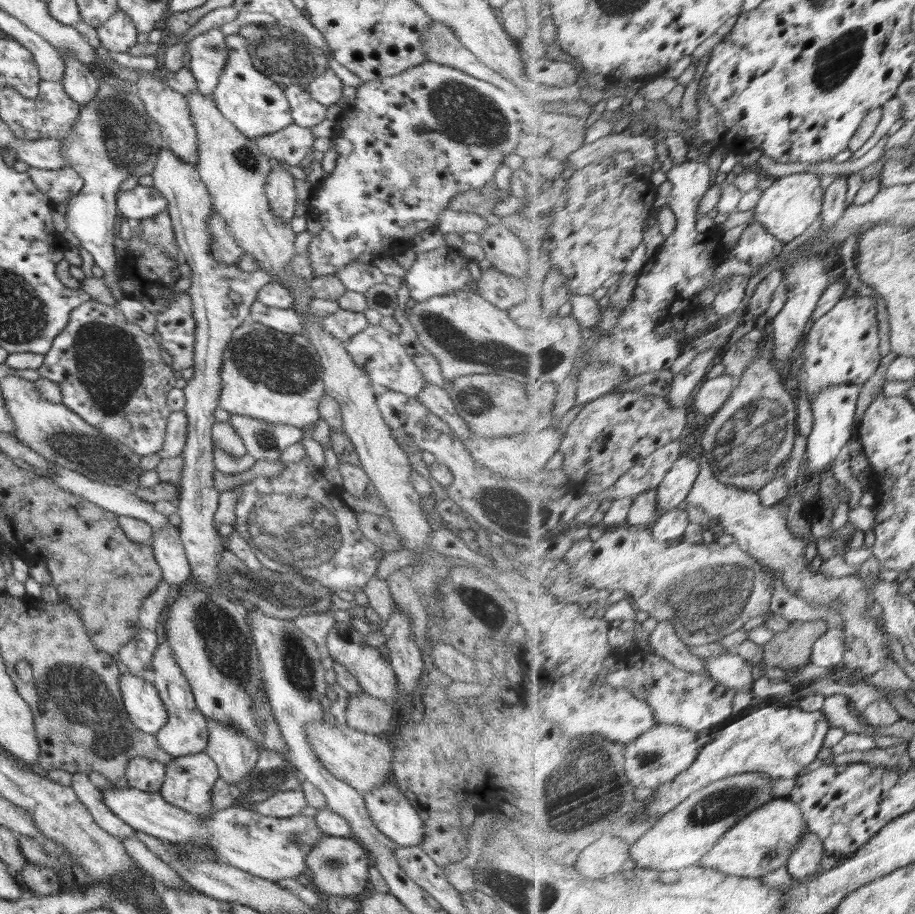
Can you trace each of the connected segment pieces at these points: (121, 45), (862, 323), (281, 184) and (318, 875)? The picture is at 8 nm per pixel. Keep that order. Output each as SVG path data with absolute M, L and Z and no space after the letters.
M118 8L105 23L98 26L97 38L102 47L114 52L127 52L133 47L138 34L130 15Z
M856 296L842 299L826 316L813 322L806 334L800 354L804 358L804 369L800 371L799 386L804 394L814 400L820 392L838 386L838 384L866 384L880 368L882 354L880 354L880 322L878 322L878 304L872 296Z
M271 161L271 172L266 177L264 191L273 216L282 225L290 225L298 199L293 176L283 168L283 161Z
M322 835L312 851L306 855L306 864L314 886L320 893L334 896L356 896L366 888L368 873L373 861L364 846L360 846L353 838Z

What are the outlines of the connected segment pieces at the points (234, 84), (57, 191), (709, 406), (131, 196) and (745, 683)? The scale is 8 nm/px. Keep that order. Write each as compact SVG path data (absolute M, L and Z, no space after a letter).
M238 32L226 35L228 61L220 72L218 84L212 94L216 107L246 138L256 140L266 134L283 131L293 123L289 102L284 90L266 74L258 72L248 54L248 39Z
M26 166L34 185L46 194L54 204L71 198L83 188L82 178L70 166L58 170L46 170Z
M730 374L707 378L696 397L696 410L704 416L716 414L732 398L738 383Z
M136 186L132 190L116 192L115 206L118 214L132 223L167 211L167 201L156 188L148 186Z
M733 651L718 657L708 657L703 662L707 672L721 684L739 692L752 691L755 683L753 668L744 656Z

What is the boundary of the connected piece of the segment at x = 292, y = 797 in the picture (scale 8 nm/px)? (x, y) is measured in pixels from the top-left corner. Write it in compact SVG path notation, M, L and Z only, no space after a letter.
M300 791L278 792L270 799L253 804L253 811L262 816L274 816L284 818L300 814L303 807L306 807L306 800Z

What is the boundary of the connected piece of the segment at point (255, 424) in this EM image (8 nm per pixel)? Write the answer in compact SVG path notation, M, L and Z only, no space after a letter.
M231 415L228 421L240 436L246 452L256 461L278 462L280 453L291 444L302 440L301 428L266 422L251 416Z

